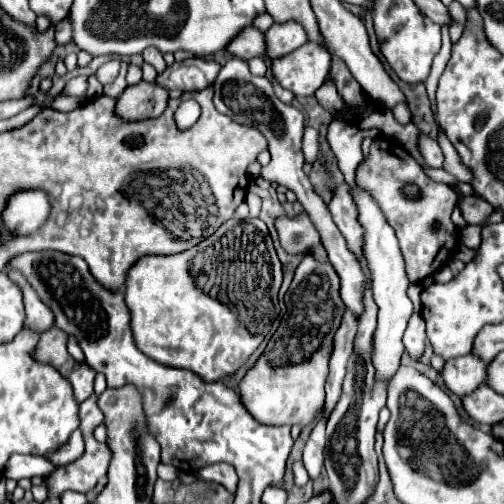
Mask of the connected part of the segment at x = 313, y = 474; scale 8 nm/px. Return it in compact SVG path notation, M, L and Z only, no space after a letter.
M320 418L318 428L312 430L310 440L308 440L306 448L304 448L304 466L306 466L312 480L316 480L320 476L322 468L324 468L324 444L326 444L324 428L326 428L324 418Z

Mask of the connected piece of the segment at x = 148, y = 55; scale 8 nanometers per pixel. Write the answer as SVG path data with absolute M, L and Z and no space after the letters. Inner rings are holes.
M150 46L148 50L142 52L142 58L146 62L150 62L158 72L164 72L166 70L166 62L164 62L164 56L160 54L160 50L154 50L154 46Z

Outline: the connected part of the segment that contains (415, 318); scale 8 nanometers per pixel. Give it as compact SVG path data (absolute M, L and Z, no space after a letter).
M414 312L410 318L410 324L404 332L404 346L406 346L406 352L410 354L412 360L418 362L422 358L424 342L426 342L426 326L424 326L422 316L418 312Z

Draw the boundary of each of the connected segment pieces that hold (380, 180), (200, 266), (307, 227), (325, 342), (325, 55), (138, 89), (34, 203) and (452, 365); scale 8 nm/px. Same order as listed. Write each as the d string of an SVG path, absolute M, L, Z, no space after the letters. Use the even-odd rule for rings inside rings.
M378 138L370 146L368 158L356 170L356 180L360 182L360 186L370 190L370 194L380 204L386 220L396 230L396 236L400 236L398 242L400 242L400 250L406 260L408 280L412 284L420 284L424 278L432 276L438 270L436 260L444 246L450 246L450 258L454 254L454 248L452 248L454 244L448 244L446 238L454 238L454 232L456 232L456 228L450 220L450 214L452 214L452 208L456 202L456 194L450 190L448 184L440 184L440 182L434 182L432 178L428 178L426 172L418 166L418 162L406 150L402 150L402 148L396 150L396 148L398 148L396 144L382 142ZM406 182L414 182L420 186L422 198L418 202L410 202L400 194L400 188ZM434 222L438 222L440 226L434 228Z
M230 218L226 222L226 232L212 234L210 238L206 238L204 242L200 242L198 246L194 246L194 250L186 250L186 252L180 252L180 254L172 254L172 256L144 256L144 258L140 258L130 268L128 278L126 278L124 298L126 298L126 306L130 310L130 326L132 326L132 332L134 332L134 338L136 338L136 346L140 350L144 350L144 354L150 356L150 358L154 358L156 362L160 362L164 366L172 366L172 368L190 370L196 376L200 376L204 382L222 380L222 378L234 374L254 354L254 350L264 340L264 332L262 332L260 326L270 324L270 320L274 320L278 316L278 312L280 312L280 306L278 306L280 284L282 284L282 264L280 264L278 254L274 250L268 226L260 218L244 218L244 220Z
M300 214L298 218L278 218L276 228L280 234L280 242L288 254L312 252L318 260L326 260L326 250L320 244L320 236L312 226L308 214Z
M306 254L296 268L284 302L288 308L286 316L256 366L250 368L240 382L240 396L248 412L262 424L298 424L306 428L314 424L324 410L324 386L332 342L346 310L340 298L340 276L336 276L330 262L316 262L316 258Z
M306 42L298 50L272 62L272 74L278 82L294 92L294 96L312 96L330 74L330 52L314 42Z
M140 80L134 86L128 86L116 104L116 114L126 120L144 120L160 116L168 106L168 90L156 86L156 82Z
M18 190L8 196L2 212L2 224L16 236L28 236L44 226L44 222L50 218L50 208L46 190Z
M474 354L452 358L446 362L442 378L448 390L452 390L458 396L472 394L472 390L478 390L488 382L488 362L482 358L474 358Z

